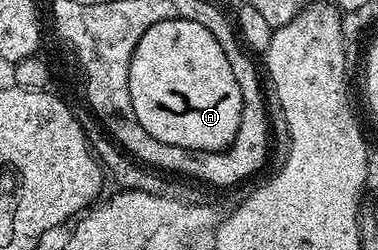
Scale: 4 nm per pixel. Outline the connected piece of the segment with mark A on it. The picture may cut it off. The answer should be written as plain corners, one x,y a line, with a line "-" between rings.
175,18
156,22
140,38
130,63
128,92
132,94
132,110
152,138
168,142
168,146
197,152
222,152
238,136
241,120
241,90
224,49
210,30
198,22

